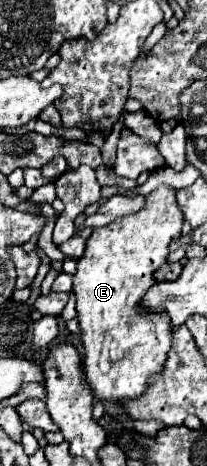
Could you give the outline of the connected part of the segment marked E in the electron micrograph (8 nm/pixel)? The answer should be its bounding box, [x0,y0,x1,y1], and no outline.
[73,186,183,402]

